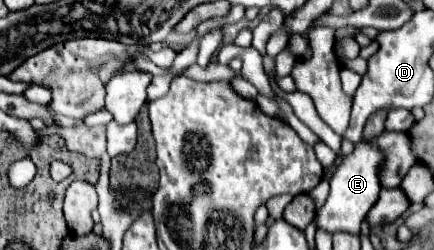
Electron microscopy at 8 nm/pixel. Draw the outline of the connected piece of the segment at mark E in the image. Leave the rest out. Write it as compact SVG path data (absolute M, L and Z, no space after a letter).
M360 141L350 155L344 155L342 163L338 165L336 173L330 177L330 195L324 207L316 213L316 223L320 229L328 233L346 231L346 233L360 233L360 223L376 203L380 195L380 169L384 163L384 155L376 143Z

